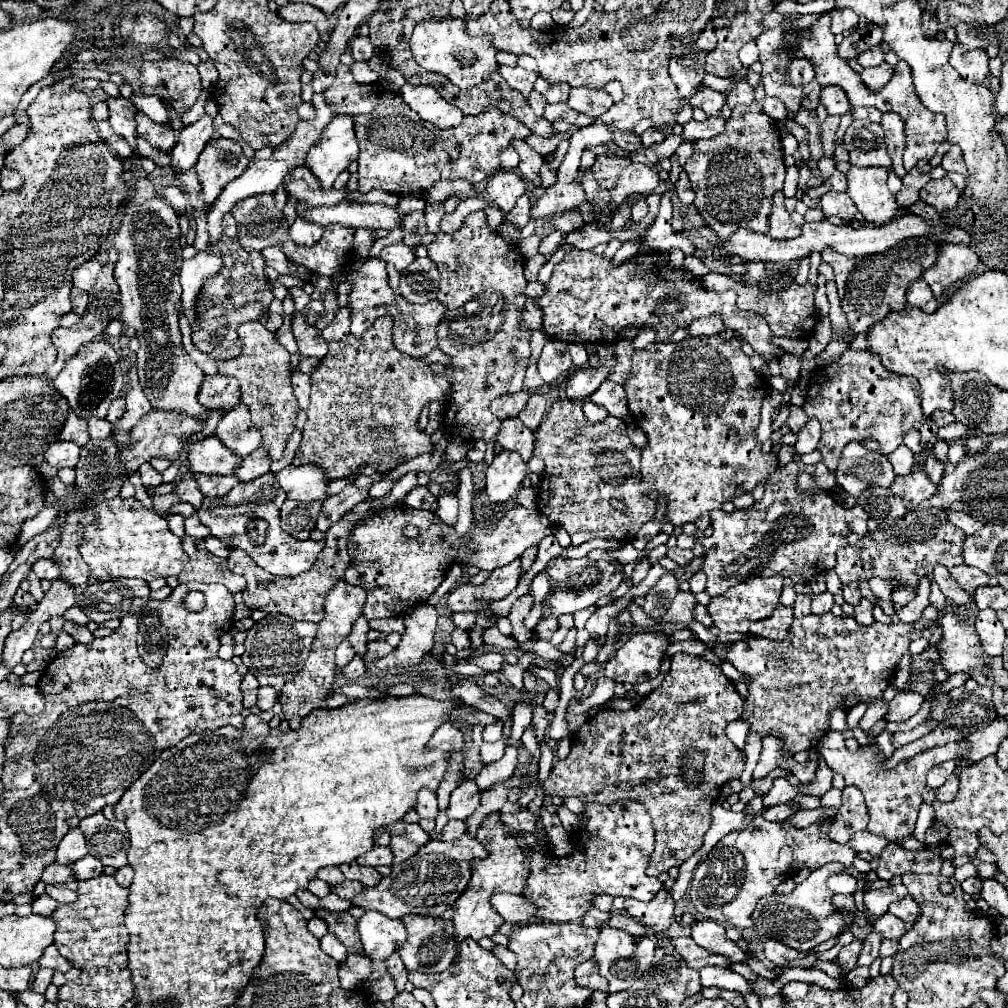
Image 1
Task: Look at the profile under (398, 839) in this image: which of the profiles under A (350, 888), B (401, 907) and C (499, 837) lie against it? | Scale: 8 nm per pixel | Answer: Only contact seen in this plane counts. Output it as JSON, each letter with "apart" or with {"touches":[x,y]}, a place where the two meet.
{"A":"apart","B":{"touches":[411,855]},"C":"apart"}

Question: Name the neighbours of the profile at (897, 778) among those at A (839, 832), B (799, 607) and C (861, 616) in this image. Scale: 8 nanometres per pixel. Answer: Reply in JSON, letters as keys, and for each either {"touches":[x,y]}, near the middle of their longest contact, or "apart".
{"A":{"touches":[864,801]},"B":"apart","C":"apart"}

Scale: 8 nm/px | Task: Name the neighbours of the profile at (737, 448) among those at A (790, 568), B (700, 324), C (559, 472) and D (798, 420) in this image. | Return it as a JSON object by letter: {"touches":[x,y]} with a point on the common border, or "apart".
{"A":{"touches":[771,474]},"B":{"touches":[703,336]},"C":{"touches":[639,476]},"D":"apart"}

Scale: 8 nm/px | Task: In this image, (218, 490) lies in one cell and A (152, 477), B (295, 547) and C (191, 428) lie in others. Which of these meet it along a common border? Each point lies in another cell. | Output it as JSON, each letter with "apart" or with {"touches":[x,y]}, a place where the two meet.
{"A":"apart","B":{"touches":[223,495]},"C":"apart"}

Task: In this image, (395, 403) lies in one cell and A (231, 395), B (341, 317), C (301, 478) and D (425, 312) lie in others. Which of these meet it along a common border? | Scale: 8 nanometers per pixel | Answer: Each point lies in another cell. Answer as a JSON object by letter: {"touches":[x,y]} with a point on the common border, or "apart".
{"A":"apart","B":{"touches":[338,339]},"C":{"touches":[314,465]},"D":{"touches":[391,337]}}

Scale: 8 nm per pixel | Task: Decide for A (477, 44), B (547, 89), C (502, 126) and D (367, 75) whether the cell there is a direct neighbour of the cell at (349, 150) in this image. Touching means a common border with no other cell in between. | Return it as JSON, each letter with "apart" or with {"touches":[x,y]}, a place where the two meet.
{"A":"apart","B":"apart","C":{"touches":[354,131]},"D":"apart"}

